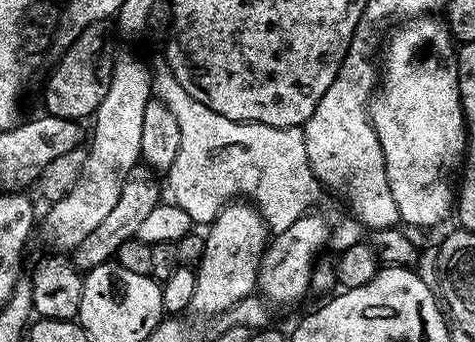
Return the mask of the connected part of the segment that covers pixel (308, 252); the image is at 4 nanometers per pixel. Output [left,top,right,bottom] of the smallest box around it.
[257,215,329,305]

